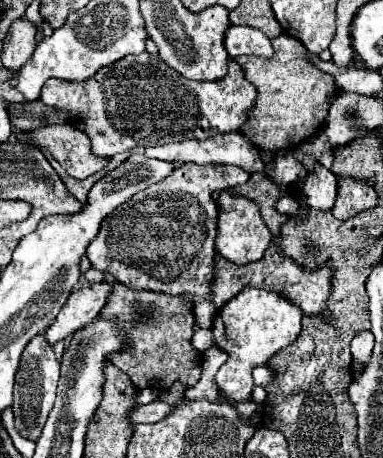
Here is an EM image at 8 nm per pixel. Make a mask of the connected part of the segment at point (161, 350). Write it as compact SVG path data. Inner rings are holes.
M115 283L115 289L107 301L107 305L101 311L103 319L115 319L119 323L125 323L131 317L131 305L135 303L143 303L149 301L149 307L155 307L157 317L153 317L153 321L141 325L141 323L133 323L129 329L129 347L123 353L115 353L111 357L111 363L115 367L119 367L123 373L127 373L131 377L131 381L135 383L137 389L145 389L145 387L155 387L159 391L171 389L173 383L181 383L185 385L185 389L193 387L199 377L201 377L201 359L203 355L191 345L191 337L193 337L193 313L187 307L183 297L173 297L173 295L165 295L165 293L156 293L153 291L133 290L121 283Z

